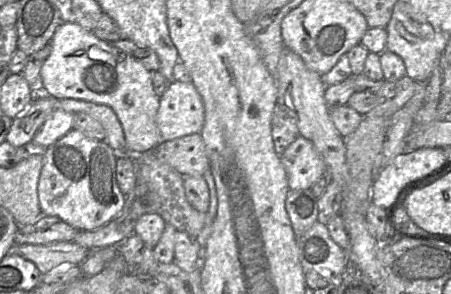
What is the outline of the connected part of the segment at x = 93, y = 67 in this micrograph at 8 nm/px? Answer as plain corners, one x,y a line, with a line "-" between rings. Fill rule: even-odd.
71,22
61,23
49,45
50,54
40,70
42,89
46,95
110,107
121,123
127,149
134,153
133,156
163,142
156,123
159,96
154,91
151,73
141,62

